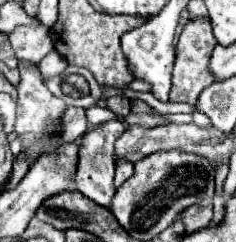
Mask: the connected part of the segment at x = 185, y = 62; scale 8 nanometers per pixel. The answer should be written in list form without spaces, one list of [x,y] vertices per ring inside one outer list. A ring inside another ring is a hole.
[[[196,16],[184,24],[178,44],[176,44],[176,64],[172,72],[172,90],[170,90],[170,102],[188,102],[196,104],[200,92],[214,84],[214,76],[210,76],[210,52],[214,50],[218,42],[214,40],[210,20],[206,16]]]

